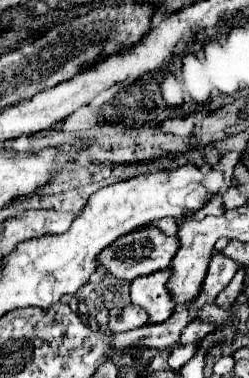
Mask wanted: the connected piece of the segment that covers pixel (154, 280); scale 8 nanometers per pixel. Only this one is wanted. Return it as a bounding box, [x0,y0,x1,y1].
[131,269,175,323]

